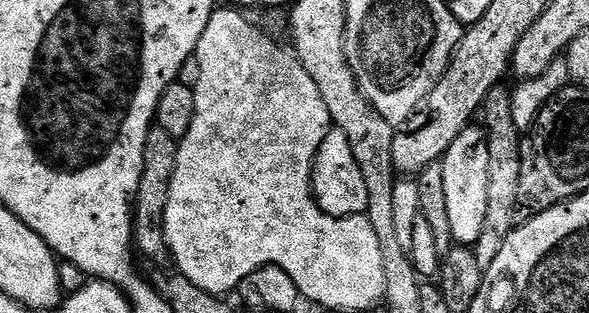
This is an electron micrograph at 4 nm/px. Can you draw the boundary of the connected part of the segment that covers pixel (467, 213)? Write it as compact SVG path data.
M482 127L466 128L443 155L445 170L445 203L449 210L449 230L452 241L459 246L474 246L481 238L485 214L489 211L489 146Z

